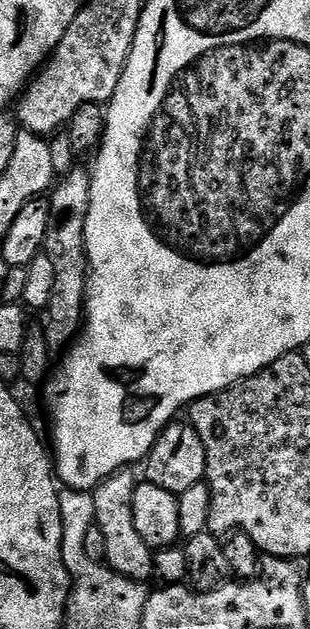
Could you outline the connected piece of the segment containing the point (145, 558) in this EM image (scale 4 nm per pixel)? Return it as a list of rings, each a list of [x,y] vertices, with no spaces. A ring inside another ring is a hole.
[[[122,471],[112,473],[102,485],[92,490],[95,499],[95,523],[99,531],[103,531],[103,544],[107,546],[104,564],[132,581],[148,582],[155,573],[155,553],[147,543],[143,543],[143,535],[135,531],[135,491],[138,478],[132,477],[132,472]]]

